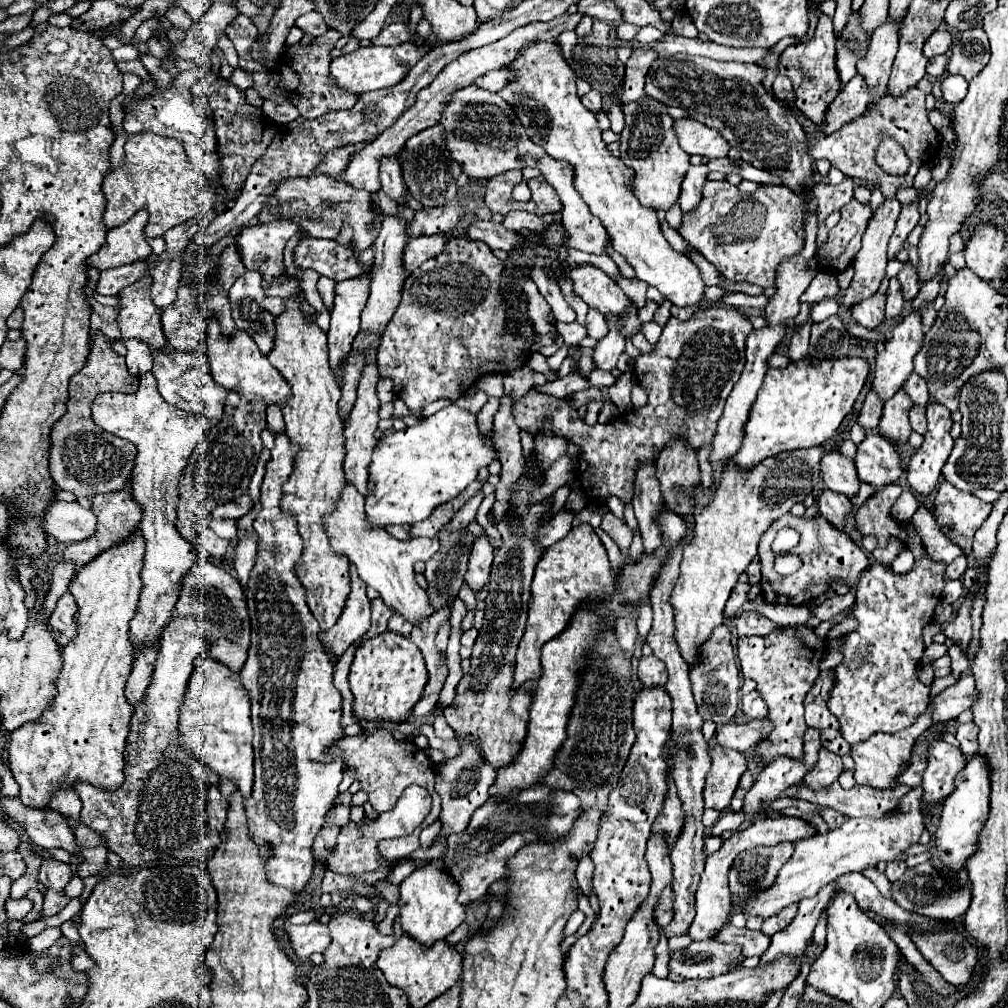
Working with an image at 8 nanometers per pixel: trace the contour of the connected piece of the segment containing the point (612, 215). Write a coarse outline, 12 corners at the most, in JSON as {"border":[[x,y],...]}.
{"border":[[555,39],[525,49],[501,89],[635,275],[675,305],[699,269],[629,189]]}

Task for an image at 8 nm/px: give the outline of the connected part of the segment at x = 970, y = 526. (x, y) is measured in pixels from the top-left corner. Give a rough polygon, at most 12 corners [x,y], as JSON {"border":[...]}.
{"border":[[943,481],[933,517],[941,533],[963,549],[945,569],[945,581],[959,579],[975,531],[991,503]]}

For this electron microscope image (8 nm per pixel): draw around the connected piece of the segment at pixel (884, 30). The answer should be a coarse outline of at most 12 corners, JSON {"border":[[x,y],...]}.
{"border":[[889,17],[857,63],[877,103],[897,53],[899,23]]}

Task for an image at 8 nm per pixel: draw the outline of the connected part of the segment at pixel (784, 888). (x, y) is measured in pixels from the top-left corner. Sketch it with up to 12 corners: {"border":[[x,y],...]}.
{"border":[[921,787],[883,819],[797,841],[749,913],[767,919],[845,873],[905,859],[925,831]]}

